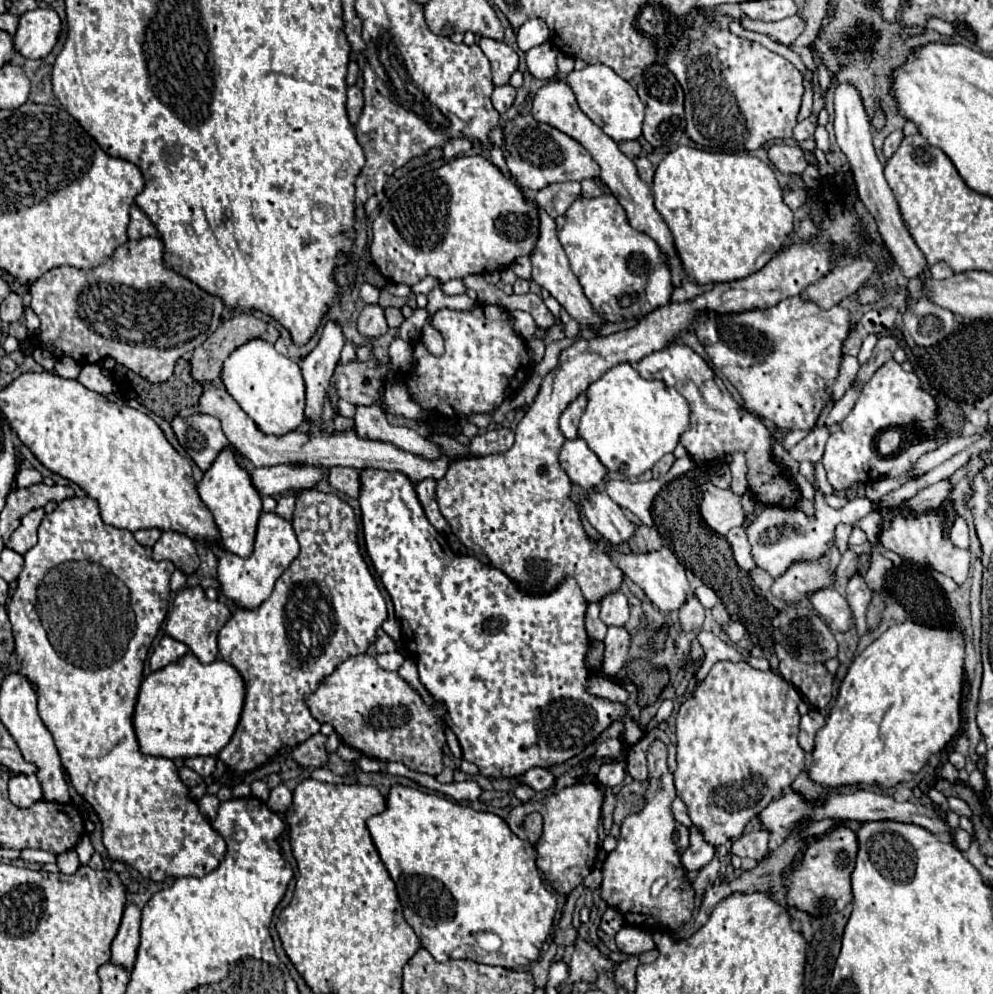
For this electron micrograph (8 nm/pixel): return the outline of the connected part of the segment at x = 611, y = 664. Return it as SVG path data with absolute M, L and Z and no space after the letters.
M608 627L608 635L604 639L606 651L604 651L604 673L606 675L616 675L622 665L628 659L628 649L630 649L630 633L626 627Z

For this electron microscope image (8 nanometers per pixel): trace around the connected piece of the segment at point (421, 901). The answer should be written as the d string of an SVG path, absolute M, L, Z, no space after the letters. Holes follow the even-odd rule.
M396 785L390 789L388 809L370 817L366 825L392 881L396 883L408 925L416 931L422 947L426 947L436 961L470 959L484 965L514 969L538 959L556 915L556 897L546 889L540 877L536 849L528 841L518 839L504 819L414 787ZM484 931L492 931L502 939L498 951L488 953L480 949L478 935Z

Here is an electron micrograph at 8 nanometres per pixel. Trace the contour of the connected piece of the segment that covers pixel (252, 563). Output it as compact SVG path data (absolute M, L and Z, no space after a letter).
M274 511L262 513L260 523L258 523L258 533L256 533L256 543L254 543L254 553L246 559L224 551L220 553L218 561L218 581L222 585L222 593L236 601L240 607L246 609L258 609L274 591L276 579L288 569L288 565L298 557L298 539L292 529L292 523L280 517Z

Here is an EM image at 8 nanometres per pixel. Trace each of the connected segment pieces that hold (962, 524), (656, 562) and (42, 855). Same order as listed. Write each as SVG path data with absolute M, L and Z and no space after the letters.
M958 517L954 521L954 527L950 529L950 539L952 539L952 543L956 547L964 547L964 549L968 547L968 543L970 543L970 539L968 539L968 523L966 523L964 517Z
M592 537L594 543L614 561L614 565L628 577L632 583L636 583L646 597L660 609L660 611L674 611L684 605L686 591L688 591L688 579L684 573L684 567L678 563L674 553L668 547L662 547L660 551L650 551L650 553L622 553L618 547L614 547L610 541L602 537Z
M24 849L22 859L24 861L34 861L34 863L40 863L40 865L56 863L56 855L48 853L48 851L42 851L42 849Z

